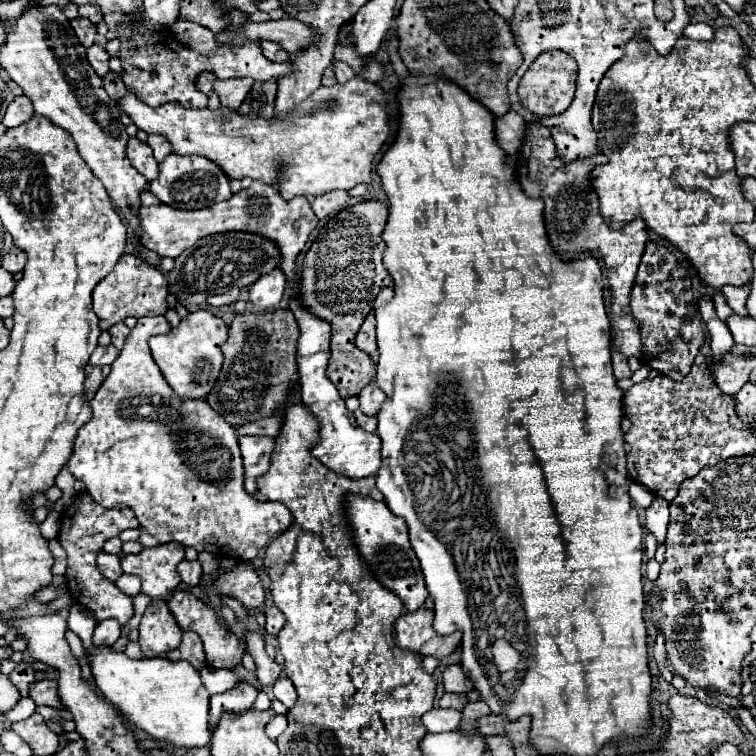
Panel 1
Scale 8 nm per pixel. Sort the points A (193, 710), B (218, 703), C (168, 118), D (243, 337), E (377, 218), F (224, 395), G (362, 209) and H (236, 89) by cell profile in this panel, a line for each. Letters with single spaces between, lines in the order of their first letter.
A
B
C
D F
E G
H

